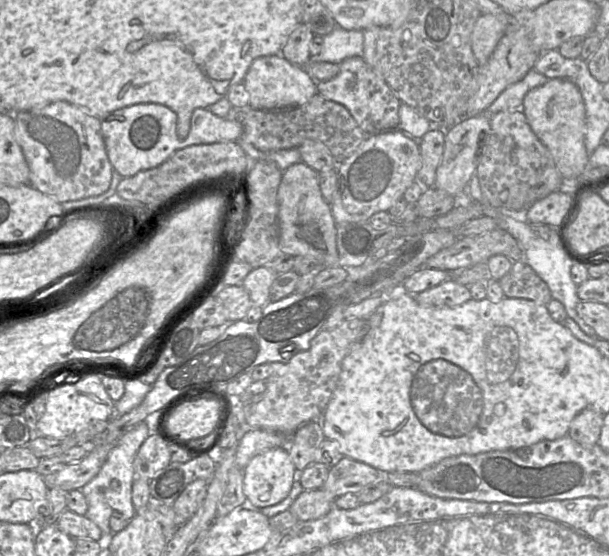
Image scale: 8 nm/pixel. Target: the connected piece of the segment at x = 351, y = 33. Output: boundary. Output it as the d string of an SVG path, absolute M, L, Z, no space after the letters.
M335 28L321 39L320 53L312 56L312 60L324 63L340 64L350 57L362 57L364 38L362 31Z

